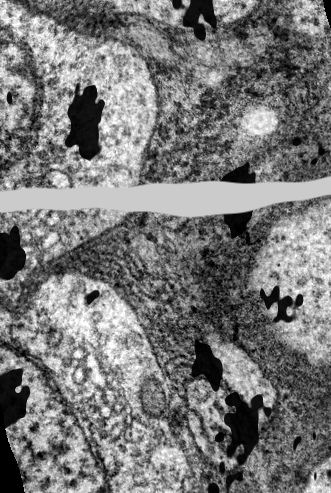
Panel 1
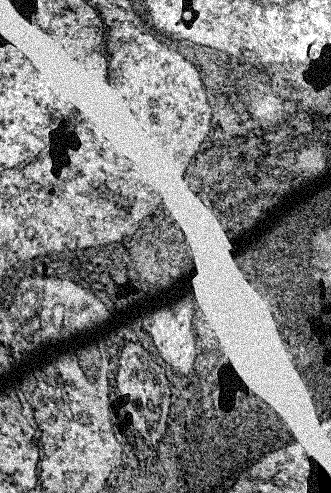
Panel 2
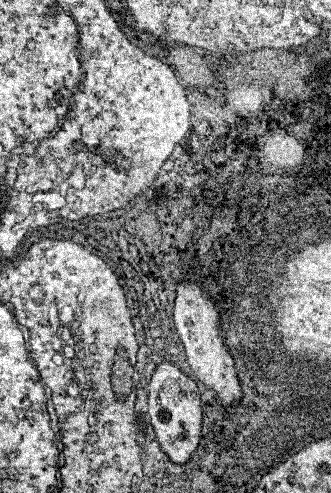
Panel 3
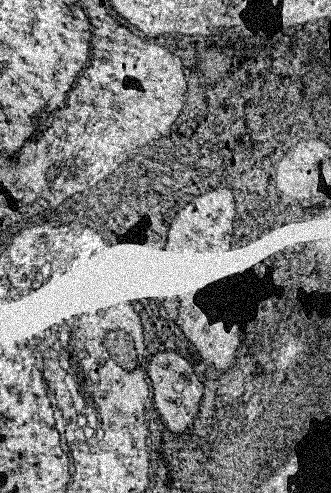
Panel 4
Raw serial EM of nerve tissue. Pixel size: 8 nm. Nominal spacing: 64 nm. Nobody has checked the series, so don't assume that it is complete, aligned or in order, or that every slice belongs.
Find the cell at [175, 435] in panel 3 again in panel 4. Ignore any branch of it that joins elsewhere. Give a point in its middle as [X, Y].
[178, 391]

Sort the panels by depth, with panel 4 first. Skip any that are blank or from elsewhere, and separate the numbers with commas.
4, 2, 3, 1

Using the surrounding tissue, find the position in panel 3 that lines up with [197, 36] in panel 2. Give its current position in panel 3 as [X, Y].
[174, 36]

